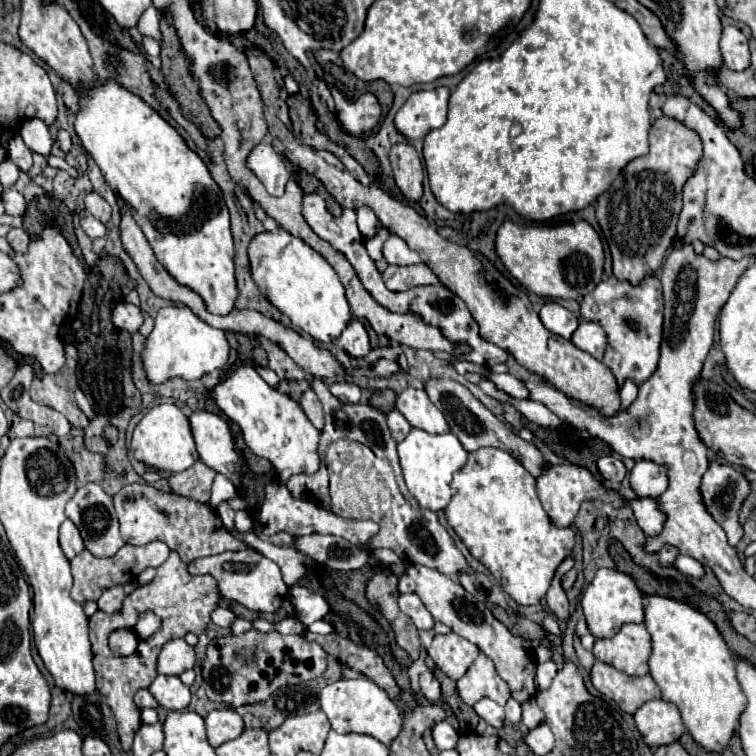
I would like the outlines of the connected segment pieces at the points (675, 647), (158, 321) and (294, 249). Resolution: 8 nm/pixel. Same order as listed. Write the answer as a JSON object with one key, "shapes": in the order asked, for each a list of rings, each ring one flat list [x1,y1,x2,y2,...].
{"shapes":[[[647,596,645,628,653,638,651,678,661,688,663,698,679,708,685,728,701,748,717,754,723,752,739,728,739,716,747,700,737,682,735,660,715,624,683,602]],[[165,306,155,316,155,328,145,338,145,348,141,352,141,362,145,370,145,378,151,384,163,384,169,378,197,380,205,374,211,374,227,364,229,342,225,332,211,328,203,320,199,320,185,306]],[[283,228,277,230,277,232,261,232,261,234,257,234,249,244,249,260,251,260,253,280,255,280,257,288,261,290,261,294,275,308,279,308,291,320,291,324,295,328,301,328,313,340,317,340,317,342,333,342,333,340,337,340,341,336,341,332,353,320,353,314,349,310,349,302,345,300,345,288,337,280,337,274,333,272,333,268,329,268,329,264,321,256,317,256,317,252,313,252,313,248,309,248,303,240,291,236]]]}

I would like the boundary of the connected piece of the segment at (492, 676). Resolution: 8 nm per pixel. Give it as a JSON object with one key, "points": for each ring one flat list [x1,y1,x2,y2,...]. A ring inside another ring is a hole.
{"points":[[483,652,465,672,465,676,461,680,457,680,457,692,463,698,463,702,469,706,479,702,481,698,491,698,497,704,505,706,505,702,511,698,509,686,495,672,493,660,487,658]]}

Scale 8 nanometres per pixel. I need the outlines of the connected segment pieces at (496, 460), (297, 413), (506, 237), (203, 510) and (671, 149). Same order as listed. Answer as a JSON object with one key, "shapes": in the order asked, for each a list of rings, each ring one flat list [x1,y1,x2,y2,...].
{"shapes":[[[479,448,469,454,465,468,453,476,451,486,455,488,455,496,445,508,445,516,455,534,469,548,471,556,493,574,493,578,517,604,539,604,551,586,557,566,571,554,575,534,571,528,557,528,549,520,537,498,535,478,509,452,499,448]],[[241,366,239,370,235,370,227,380,219,382,211,390,211,396,221,412,225,412,227,418,239,424,245,444,251,448,251,452,257,456,265,456,275,466,283,486,289,476,315,472,309,468,321,464,317,454,319,430,313,428,295,400,291,400,287,394,281,394,279,390,273,390,253,366]],[[505,220,497,232,497,254,505,268,531,292,549,298,581,300,603,278,603,244,599,234,585,220,557,226,517,226]],[[127,484,113,496,113,506,121,524,121,538,127,544,141,546,149,544,153,540,165,542,171,550,175,550,185,564,205,558,211,554,221,554,227,550,245,550,247,544,233,538,221,518,207,506,197,504,195,500,189,500,185,496,161,492,153,488,151,484]],[[669,116,653,122,649,132,651,152,631,160,611,188,595,202,597,222,613,256,613,274,621,282,639,284,663,264,677,236,677,220,683,208,683,186,695,174,703,158,703,144,695,130]]]}

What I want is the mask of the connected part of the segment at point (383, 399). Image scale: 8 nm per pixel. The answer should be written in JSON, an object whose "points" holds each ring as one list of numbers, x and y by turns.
{"points":[[383,390,383,392,373,392,373,396,369,398,369,404,377,410,381,410,383,414,389,414,395,408,395,392,393,390]]}

